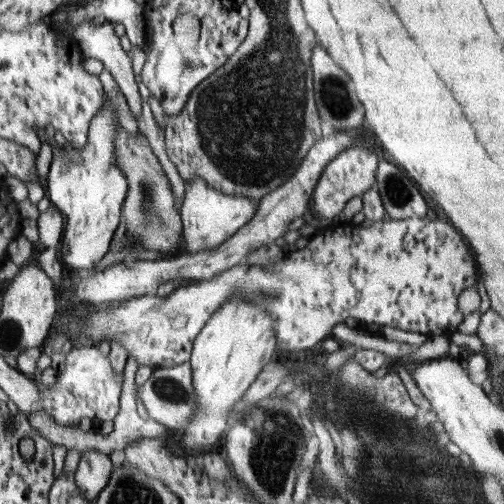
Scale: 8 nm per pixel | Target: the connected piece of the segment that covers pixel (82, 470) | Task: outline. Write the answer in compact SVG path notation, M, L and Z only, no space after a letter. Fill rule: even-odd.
M90 450L81 453L80 462L74 472L74 482L80 490L80 495L86 501L95 502L106 488L114 470L113 461L108 454Z

